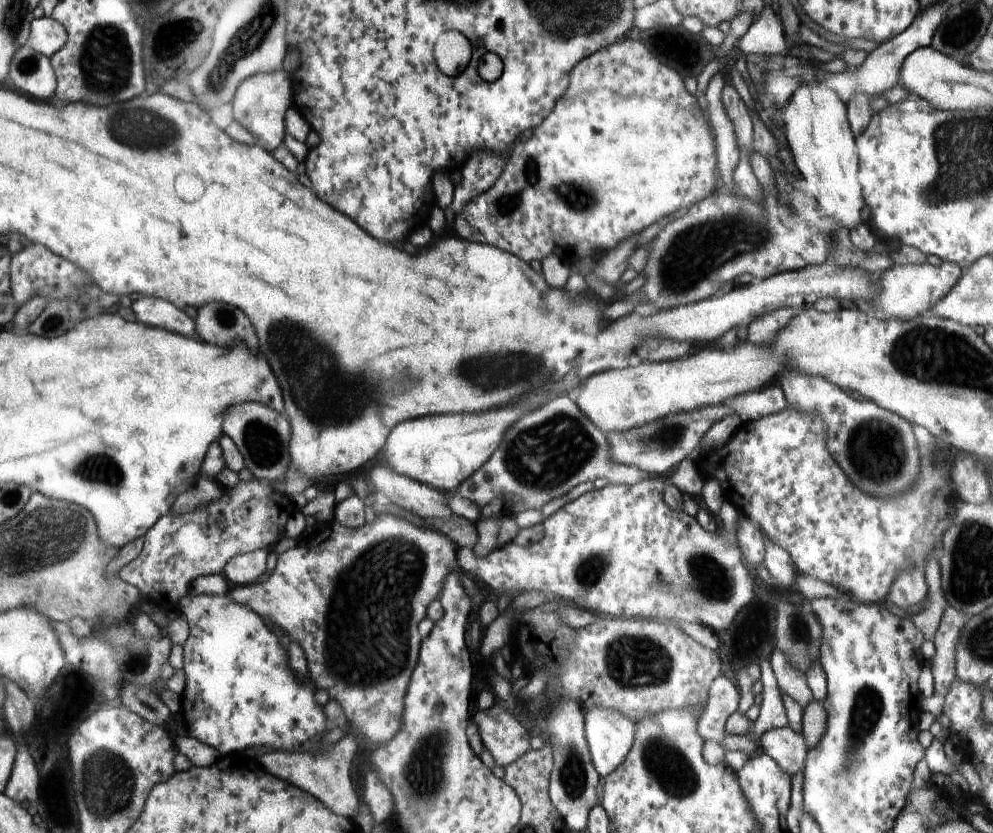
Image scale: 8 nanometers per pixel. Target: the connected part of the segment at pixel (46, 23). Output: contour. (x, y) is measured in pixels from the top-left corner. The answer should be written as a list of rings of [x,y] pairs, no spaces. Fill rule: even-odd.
[[[53,16],[40,17],[32,25],[30,44],[50,58],[66,48],[68,40],[70,38],[66,26]]]

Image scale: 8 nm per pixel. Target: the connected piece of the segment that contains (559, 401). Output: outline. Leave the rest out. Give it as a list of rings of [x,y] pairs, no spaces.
[[[564,394],[546,401],[535,410],[530,410],[515,422],[504,434],[502,444],[495,450],[494,456],[476,474],[472,474],[463,482],[457,494],[477,504],[479,510],[499,495],[505,503],[503,513],[514,518],[526,510],[540,510],[554,496],[564,496],[581,482],[602,479],[606,484],[630,486],[650,477],[646,470],[640,470],[638,466],[616,462],[612,458],[611,444],[603,431],[583,413],[582,408],[574,401],[573,395]]]

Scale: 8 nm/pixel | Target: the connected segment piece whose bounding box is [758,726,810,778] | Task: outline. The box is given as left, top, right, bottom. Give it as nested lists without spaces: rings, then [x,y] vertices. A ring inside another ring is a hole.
[[[789,726],[778,730],[768,730],[758,740],[760,750],[773,759],[793,778],[802,772],[806,755],[810,748],[806,746],[804,734],[794,731]]]

